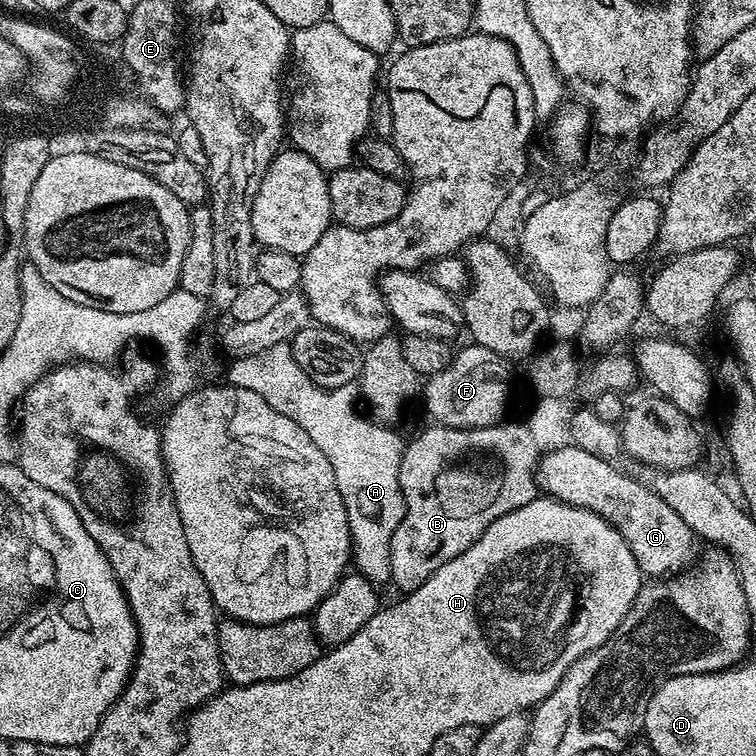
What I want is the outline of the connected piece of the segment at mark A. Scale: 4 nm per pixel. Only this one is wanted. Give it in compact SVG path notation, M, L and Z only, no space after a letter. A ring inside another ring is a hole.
M292 356L286 366L280 366L280 412L298 422L298 426L302 426L306 434L316 432L318 436L315 438L330 438L330 428L334 426L344 428L344 438L332 439L332 454L326 454L326 458L334 470L338 490L344 499L350 534L353 536L356 530L364 532L372 528L372 536L376 536L374 540L382 544L386 556L386 548L390 548L394 530L398 530L404 517L404 492L400 489L400 459L404 453L405 441L400 440L398 433L383 428L383 423L372 418L367 420L356 413L358 396L355 391L352 393L352 384L343 384L340 388L320 388L313 381L308 384L311 378L304 380L307 375L305 373L300 376L301 371L302 366L298 366L298 362L294 362Z

